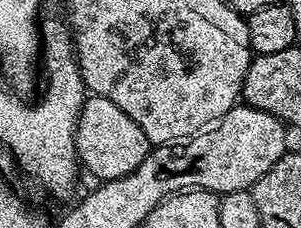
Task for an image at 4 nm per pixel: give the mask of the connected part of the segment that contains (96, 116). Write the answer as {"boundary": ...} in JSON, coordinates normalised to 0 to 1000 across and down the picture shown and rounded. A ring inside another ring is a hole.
{"boundary":[[[286,421],[262,539],[249,575],[249,627],[256,632],[259,711],[299,759],[302,772],[322,776],[326,798],[379,794],[409,768],[435,768],[475,697],[488,697],[502,649],[488,592],[475,592],[475,557],[435,522],[369,434],[339,425]]]}

